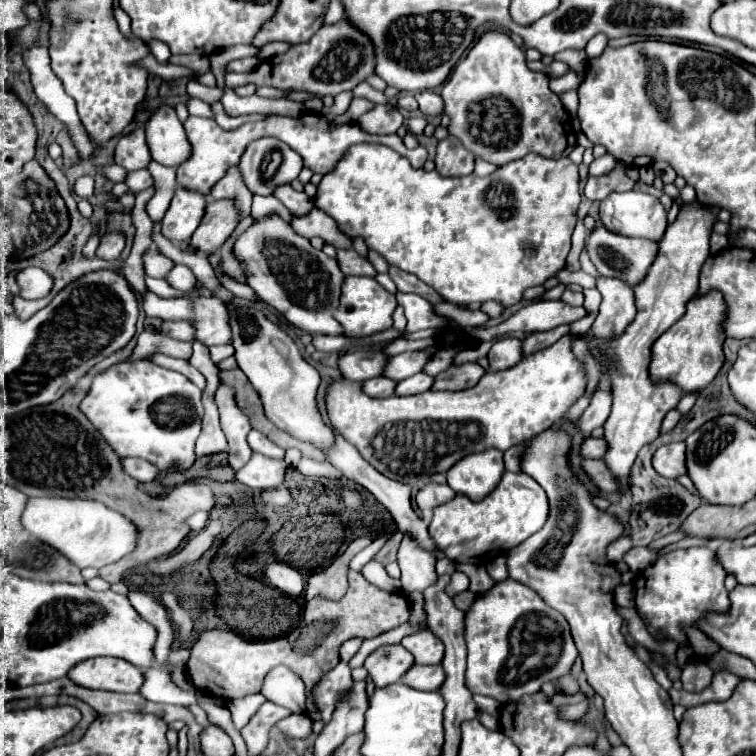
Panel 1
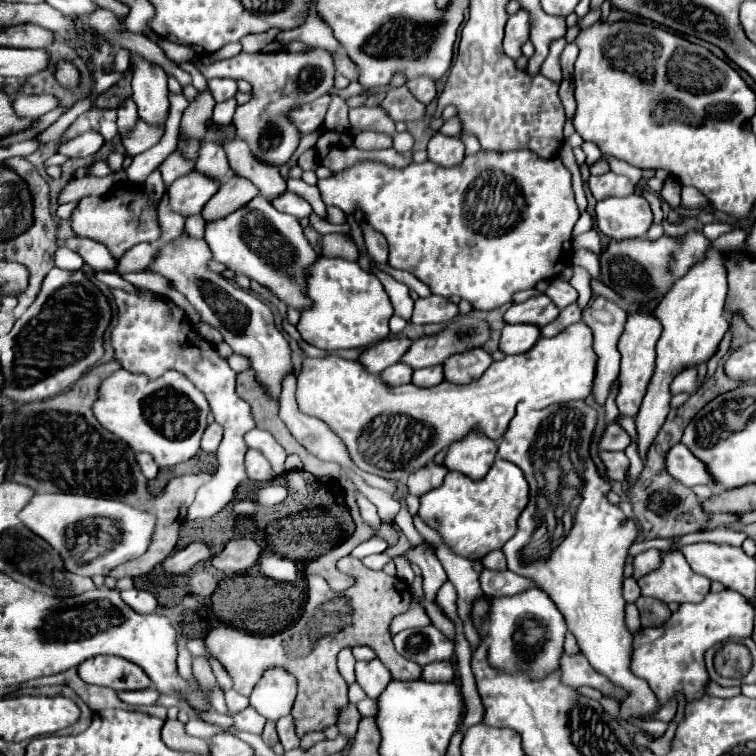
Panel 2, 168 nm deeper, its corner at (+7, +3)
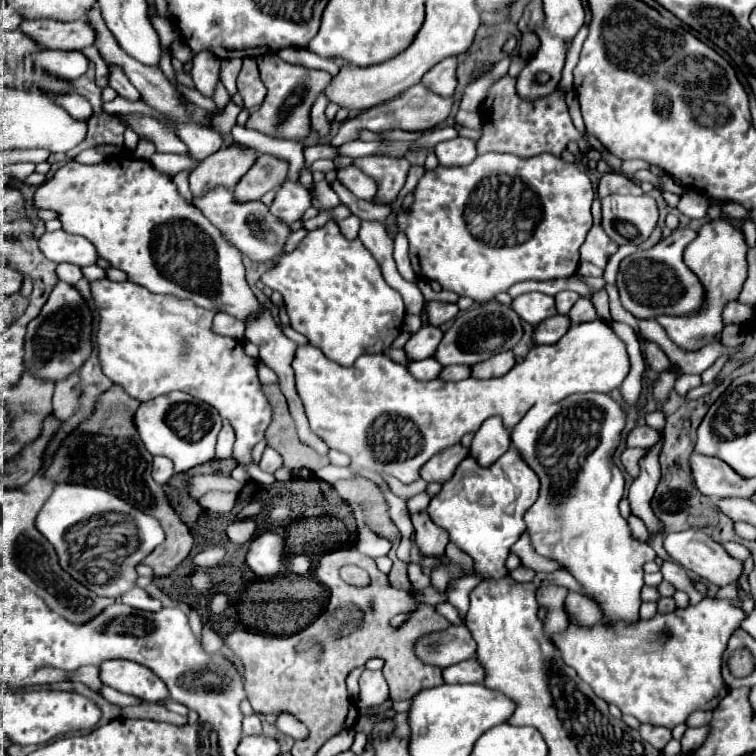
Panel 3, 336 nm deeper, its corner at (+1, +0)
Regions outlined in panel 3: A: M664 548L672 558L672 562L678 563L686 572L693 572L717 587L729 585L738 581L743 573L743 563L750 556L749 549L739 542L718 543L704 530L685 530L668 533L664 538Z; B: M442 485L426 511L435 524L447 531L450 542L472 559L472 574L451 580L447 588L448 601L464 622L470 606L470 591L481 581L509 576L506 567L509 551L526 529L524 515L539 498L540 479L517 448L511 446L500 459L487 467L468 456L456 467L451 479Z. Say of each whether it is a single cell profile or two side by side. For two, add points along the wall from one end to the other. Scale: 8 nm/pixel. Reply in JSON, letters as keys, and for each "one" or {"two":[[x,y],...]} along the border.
{"A":{"two":[[722,543],[722,546],[742,564]]},"B":"one"}

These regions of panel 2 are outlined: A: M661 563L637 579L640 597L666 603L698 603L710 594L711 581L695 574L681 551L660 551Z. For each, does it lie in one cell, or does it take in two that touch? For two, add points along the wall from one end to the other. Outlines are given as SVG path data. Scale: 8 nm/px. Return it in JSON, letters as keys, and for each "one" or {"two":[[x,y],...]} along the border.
{"A":"one"}

